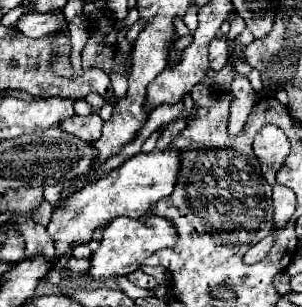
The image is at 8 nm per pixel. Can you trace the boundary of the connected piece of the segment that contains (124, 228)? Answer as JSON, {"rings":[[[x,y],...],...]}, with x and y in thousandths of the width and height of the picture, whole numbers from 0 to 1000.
{"rings":[[[394,707],[368,720],[341,752],[341,785],[328,811],[301,831],[301,876],[288,883],[315,909],[361,909],[374,896],[427,896],[447,883],[500,824],[526,811],[553,811],[579,798],[593,765],[579,759],[579,739],[546,707],[480,707],[480,713],[434,713],[434,707]]]}

